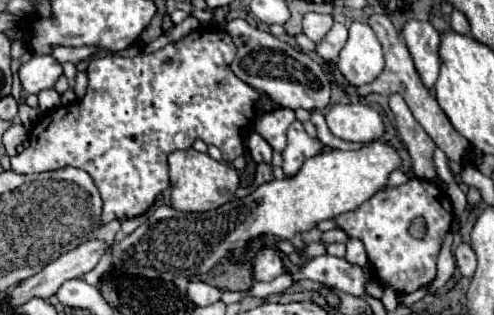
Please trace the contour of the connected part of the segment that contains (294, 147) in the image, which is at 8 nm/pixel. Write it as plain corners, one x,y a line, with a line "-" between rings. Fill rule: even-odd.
294,120
288,128
288,146
282,152
284,164
282,170
286,174
286,178
296,176
298,170
302,168
304,160
320,154
324,150
324,144
318,138
310,138
302,126
302,122

